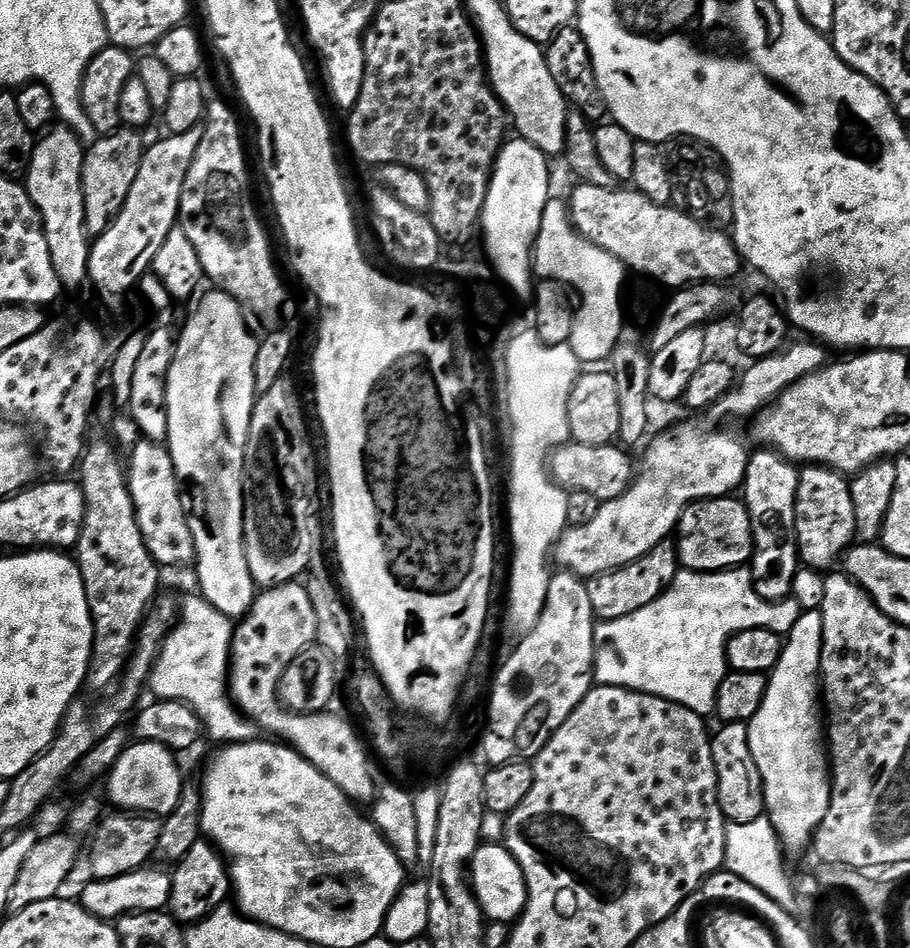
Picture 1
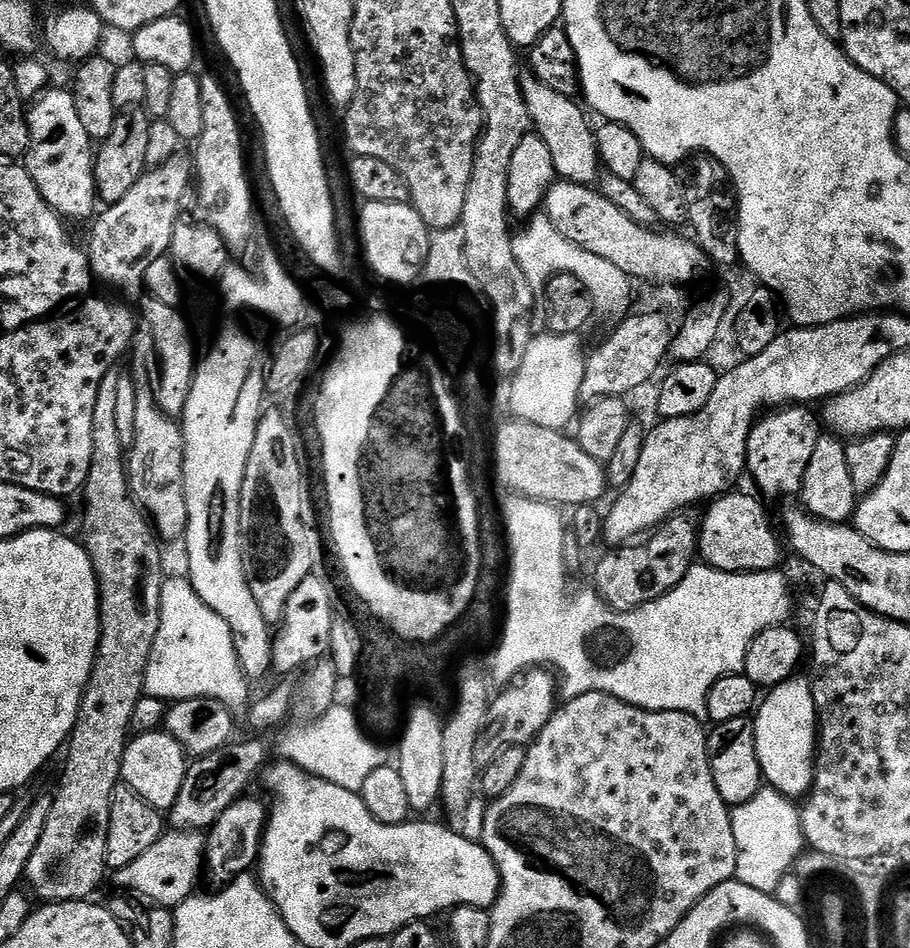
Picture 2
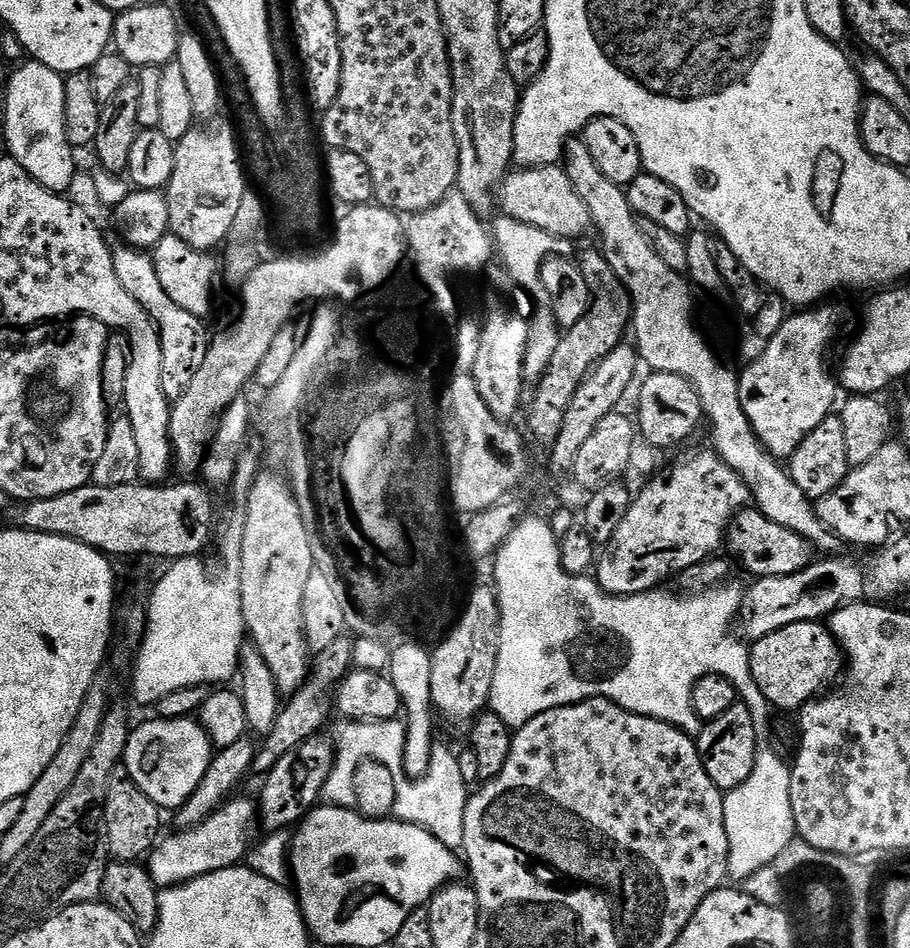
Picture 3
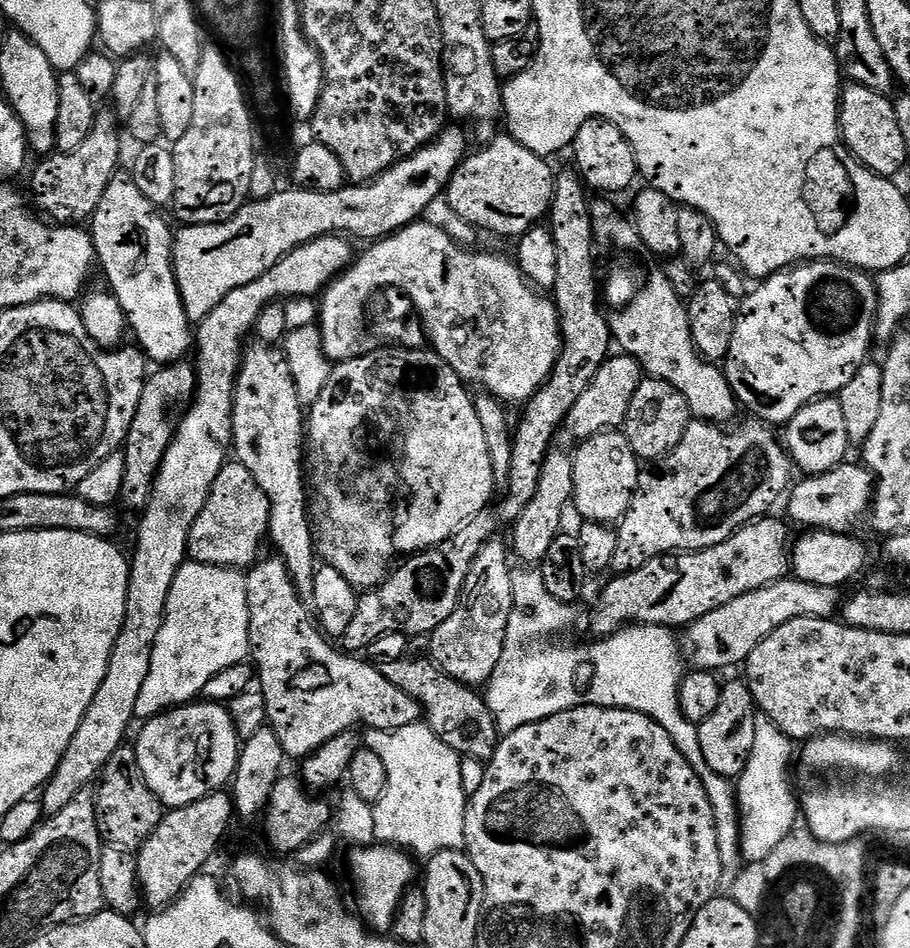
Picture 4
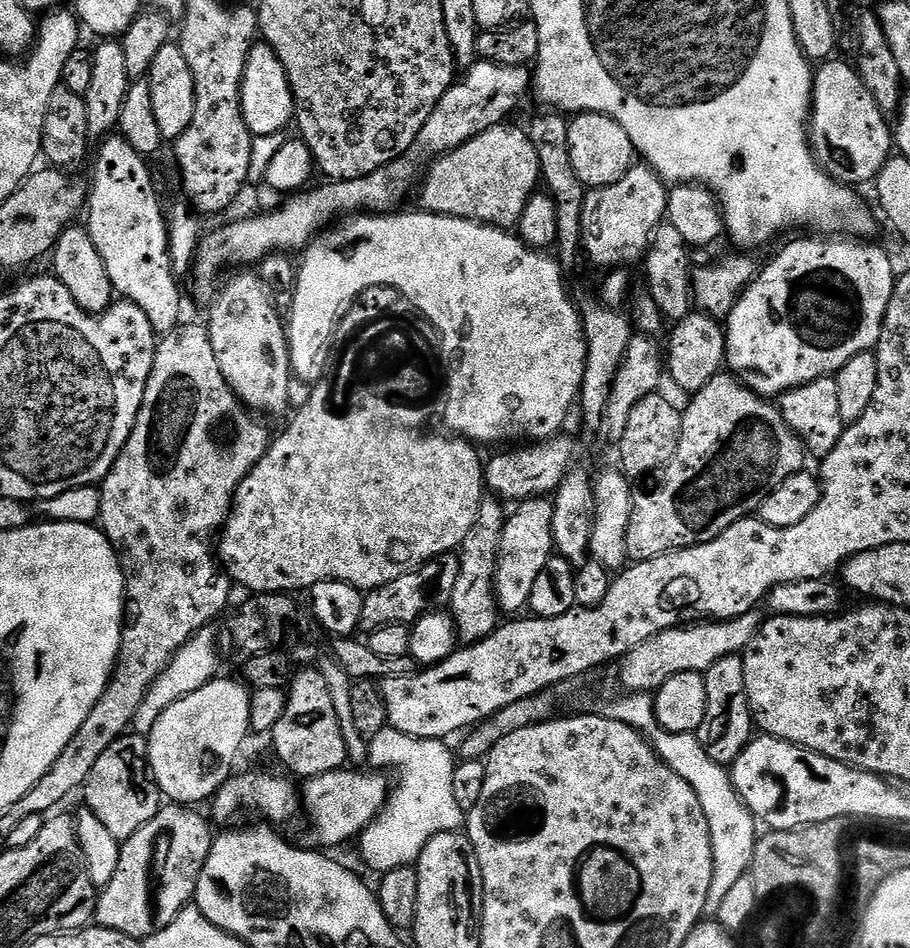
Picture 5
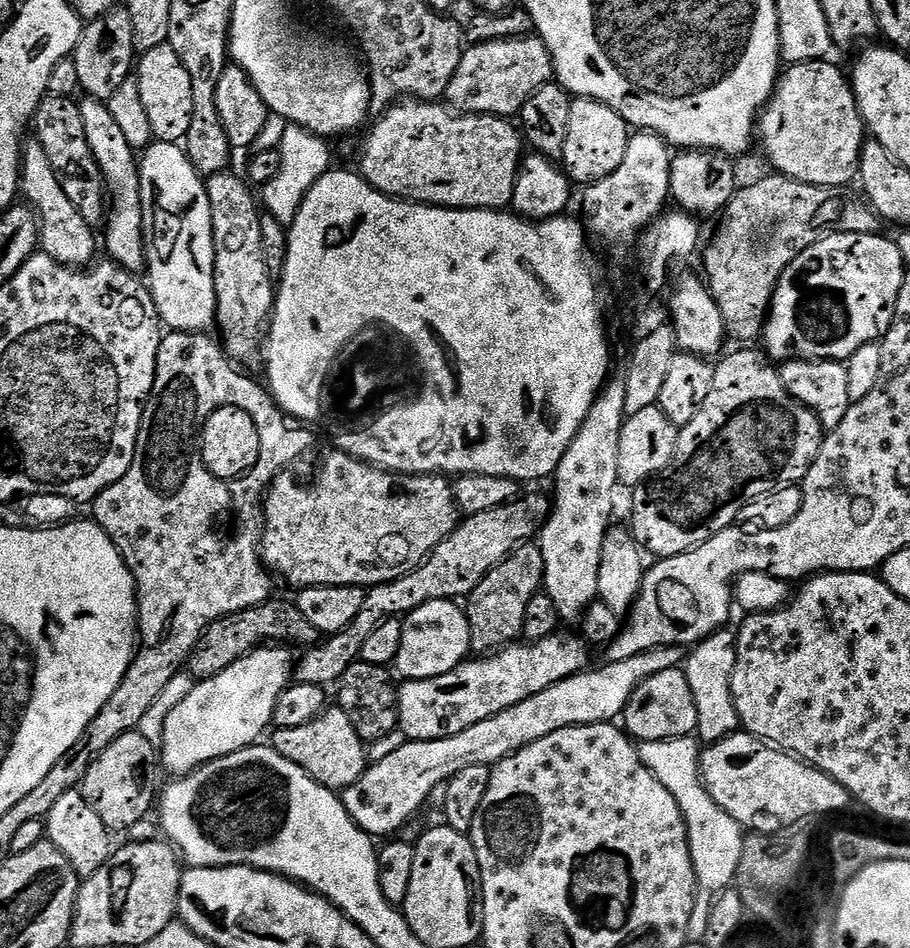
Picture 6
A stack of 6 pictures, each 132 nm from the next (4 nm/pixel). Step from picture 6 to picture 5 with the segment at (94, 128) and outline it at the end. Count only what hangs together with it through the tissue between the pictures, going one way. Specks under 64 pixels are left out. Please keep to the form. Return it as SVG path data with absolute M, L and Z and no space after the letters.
M113 134L99 141L94 152L92 164L92 180L86 205L86 227L90 238L94 238L94 246L98 254L102 254L102 262L106 262L106 271L110 274L112 291L127 303L138 306L146 318L150 318L150 326L154 326L157 334L167 334L181 323L180 317L180 284L178 273L172 266L172 255L168 249L168 222L165 209L160 209L160 196L156 193L156 184L152 181L152 172L148 169L149 161L126 138Z

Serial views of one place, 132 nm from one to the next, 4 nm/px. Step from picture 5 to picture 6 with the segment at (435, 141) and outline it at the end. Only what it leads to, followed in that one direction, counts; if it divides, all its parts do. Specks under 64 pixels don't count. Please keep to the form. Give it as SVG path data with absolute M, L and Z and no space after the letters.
M535 34L474 44L465 47L462 62L458 62L454 78L450 78L446 100L460 114L512 118L522 110L526 98L553 76L550 50Z

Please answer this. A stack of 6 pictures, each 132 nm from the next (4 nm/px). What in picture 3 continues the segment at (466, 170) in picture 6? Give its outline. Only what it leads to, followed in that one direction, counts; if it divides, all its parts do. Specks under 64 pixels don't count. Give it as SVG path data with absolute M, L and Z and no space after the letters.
M556 164L509 171L495 189L494 200L503 215L524 222L526 226L538 226L538 230L546 230L546 234L557 241L578 239L584 231L589 231L592 223L582 198L578 198L574 186L570 186L570 178L563 167Z

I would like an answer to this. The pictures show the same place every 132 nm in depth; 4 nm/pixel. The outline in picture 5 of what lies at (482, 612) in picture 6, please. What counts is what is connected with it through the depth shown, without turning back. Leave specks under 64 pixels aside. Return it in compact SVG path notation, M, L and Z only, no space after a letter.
M535 496L532 500L522 500L515 505L516 513L509 515L504 521L500 553L496 563L496 601L500 603L501 613L520 614L528 608L530 590L534 590L534 581L542 574L542 566L554 554L552 531L554 530L554 506L552 500L543 496Z

